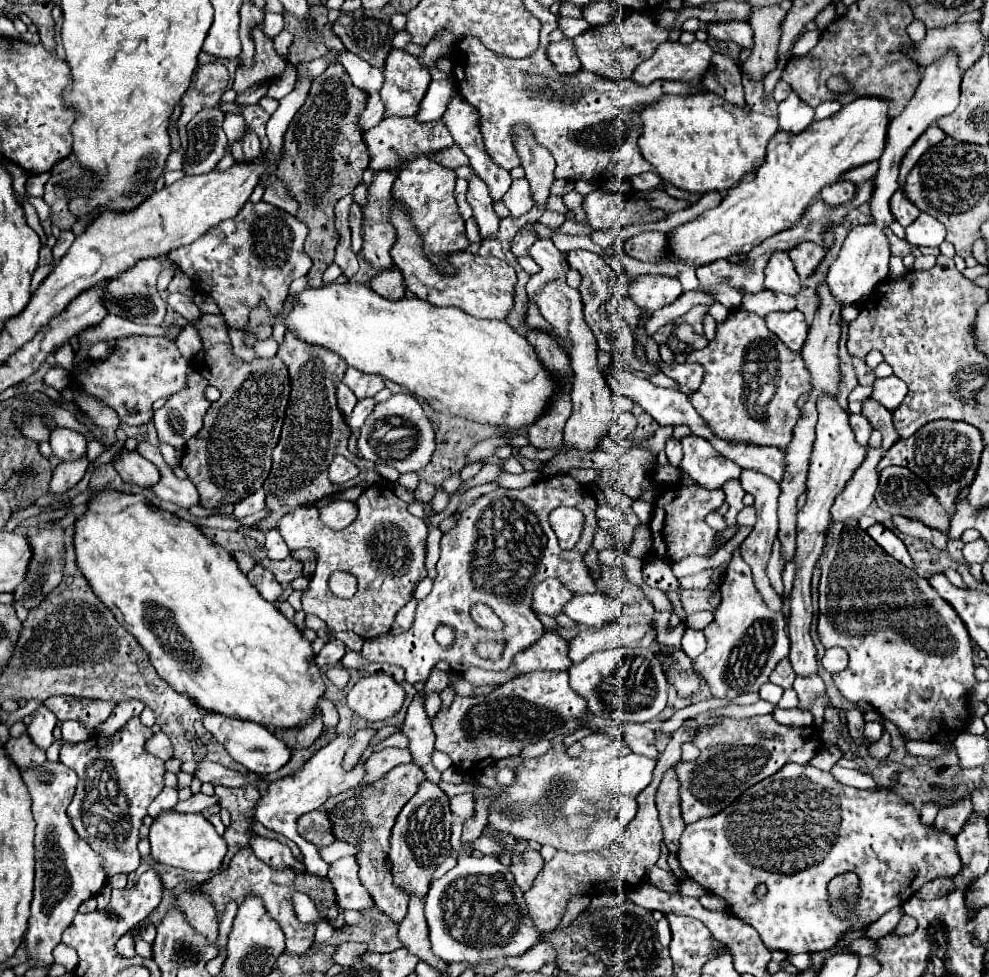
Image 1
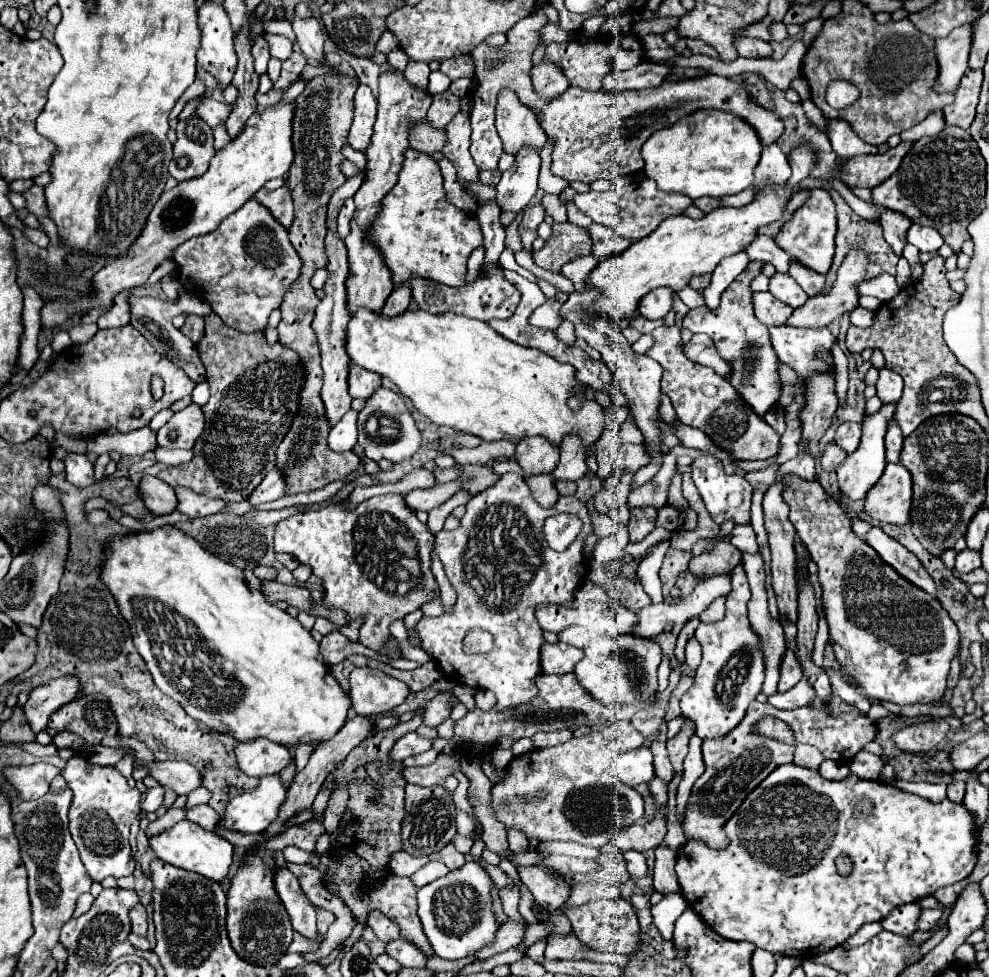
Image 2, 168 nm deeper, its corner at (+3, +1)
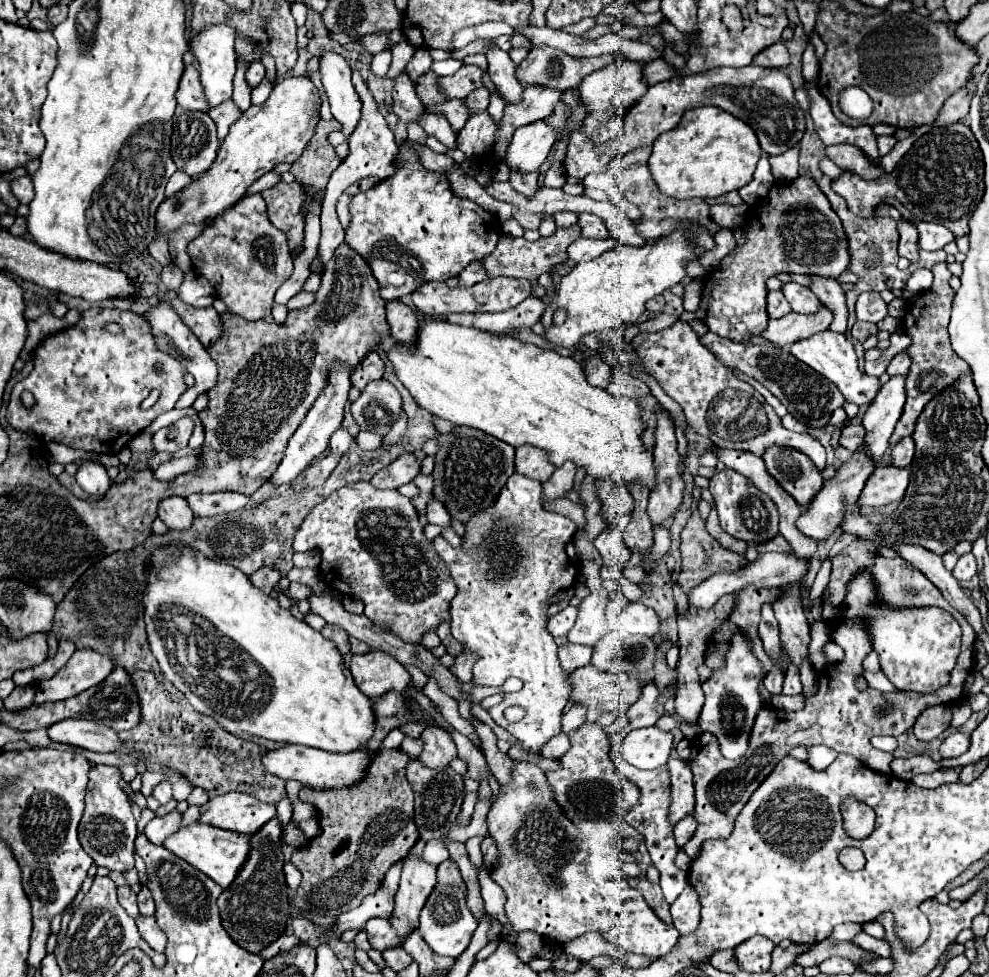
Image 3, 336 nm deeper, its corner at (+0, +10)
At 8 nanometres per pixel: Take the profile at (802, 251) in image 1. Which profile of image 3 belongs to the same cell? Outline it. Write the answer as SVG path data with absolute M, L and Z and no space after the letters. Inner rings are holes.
M808 276L810 278L810 290L824 302L832 312L834 320L830 324L830 330L836 332L846 332L846 320L848 320L848 308L846 308L846 298L844 290L834 278L824 278L824 276Z

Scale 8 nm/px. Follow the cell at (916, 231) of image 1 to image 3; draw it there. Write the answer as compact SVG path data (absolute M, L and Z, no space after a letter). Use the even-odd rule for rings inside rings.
M918 222L916 224L918 228L918 246L922 250L940 250L944 248L948 242L954 240L954 234L946 228L946 226L940 226L936 222Z

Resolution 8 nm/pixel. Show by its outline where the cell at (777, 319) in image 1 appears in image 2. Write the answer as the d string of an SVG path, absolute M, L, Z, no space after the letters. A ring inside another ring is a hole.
M781 325L769 327L769 335L777 359L797 371L797 375L807 379L813 375L823 375L827 369L829 373L835 373L835 367L827 365L819 357L819 353L831 353L831 347L835 343L835 337L829 329L809 331Z

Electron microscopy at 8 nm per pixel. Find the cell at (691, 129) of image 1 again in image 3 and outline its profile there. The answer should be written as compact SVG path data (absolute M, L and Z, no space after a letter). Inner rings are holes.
M700 106L688 110L674 130L656 138L648 166L654 182L666 196L678 200L708 198L722 196L748 184L760 156L758 138L746 122L716 106Z

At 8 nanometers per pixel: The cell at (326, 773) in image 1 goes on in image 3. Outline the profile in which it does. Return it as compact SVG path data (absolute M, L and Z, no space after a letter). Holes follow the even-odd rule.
M228 792L224 796L212 798L202 806L200 822L212 824L224 830L240 832L240 834L254 834L276 816L276 806L260 802L252 798L252 794L244 792Z

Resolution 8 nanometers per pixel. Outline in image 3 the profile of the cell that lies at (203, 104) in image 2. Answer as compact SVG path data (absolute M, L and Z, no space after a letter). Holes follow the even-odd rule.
M186 66L176 92L176 100L184 110L208 112L208 102L204 102L204 86L200 86L200 72L194 66Z

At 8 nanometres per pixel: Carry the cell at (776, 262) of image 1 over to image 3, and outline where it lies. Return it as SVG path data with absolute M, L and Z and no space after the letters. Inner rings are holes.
M784 282L782 294L786 296L786 300L790 302L790 306L792 306L794 312L810 314L820 304L820 300L810 292L810 288L806 288L802 284L796 284L796 282Z

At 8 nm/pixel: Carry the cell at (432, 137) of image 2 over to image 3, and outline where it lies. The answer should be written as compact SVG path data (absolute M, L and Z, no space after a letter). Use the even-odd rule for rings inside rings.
M400 74L396 78L396 86L394 86L394 112L396 116L408 124L408 122L420 122L420 118L424 116L424 104L416 94L414 82L406 76Z

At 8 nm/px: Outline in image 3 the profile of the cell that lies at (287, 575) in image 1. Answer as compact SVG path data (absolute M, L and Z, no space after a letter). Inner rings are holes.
M264 566L264 570L256 570L256 574L250 576L254 586L258 586L264 594L270 594L280 578L282 578L282 574L274 566Z

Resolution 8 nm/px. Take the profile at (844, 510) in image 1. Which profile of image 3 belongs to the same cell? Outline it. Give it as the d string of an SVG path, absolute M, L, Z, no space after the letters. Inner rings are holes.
M892 376L876 394L872 404L868 406L864 414L864 428L866 428L866 438L860 446L860 450L868 452L868 458L872 458L874 464L882 462L884 452L890 446L890 436L900 420L902 408L904 408L906 392L904 392L904 378L902 376Z

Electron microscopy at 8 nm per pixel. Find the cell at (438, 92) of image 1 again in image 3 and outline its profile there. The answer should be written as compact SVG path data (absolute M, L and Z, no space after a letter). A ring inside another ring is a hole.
M448 58L448 60L442 60L442 62L434 62L434 64L432 64L432 72L436 72L438 76L450 76L450 74L458 72L460 66L462 66L460 60Z

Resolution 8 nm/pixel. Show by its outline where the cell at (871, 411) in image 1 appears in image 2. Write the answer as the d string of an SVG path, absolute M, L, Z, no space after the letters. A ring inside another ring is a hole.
M889 423L889 431L885 435L885 447L887 447L887 461L889 463L899 463L899 455L901 455L901 447L903 447L903 435L901 429L897 427L897 423Z

